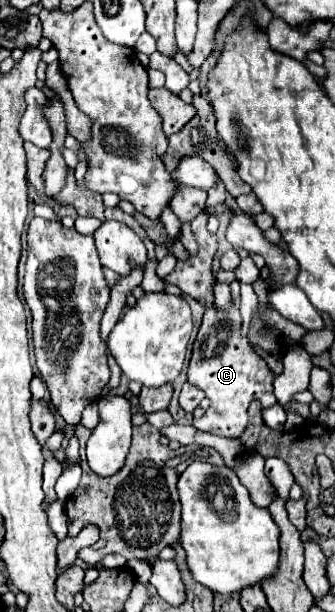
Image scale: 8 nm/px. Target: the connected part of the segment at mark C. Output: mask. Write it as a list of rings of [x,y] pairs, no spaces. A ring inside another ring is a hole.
[[[239,298],[235,300],[235,306],[229,310],[221,308],[205,310],[203,324],[193,344],[193,356],[187,370],[187,382],[203,390],[205,396],[211,400],[207,412],[199,420],[193,420],[193,426],[201,432],[209,432],[223,438],[241,436],[243,428],[247,426],[247,408],[251,400],[261,400],[263,408],[267,408],[269,404],[277,404],[271,384],[275,374],[269,370],[267,362],[251,350],[249,340],[243,338],[239,330],[241,330]]]

